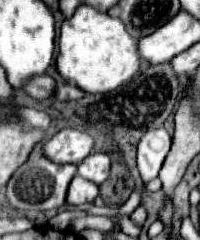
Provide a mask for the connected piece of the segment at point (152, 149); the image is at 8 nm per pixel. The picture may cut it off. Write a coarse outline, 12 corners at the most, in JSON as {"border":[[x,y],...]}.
{"border":[[150,129],[138,143],[144,183],[158,177],[172,137]]}

